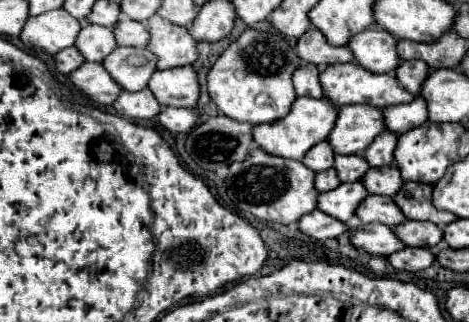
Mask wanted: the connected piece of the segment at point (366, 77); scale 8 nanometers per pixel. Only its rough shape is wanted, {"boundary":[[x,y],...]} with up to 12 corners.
{"boundary":[[329,64],[321,86],[337,106],[387,108],[415,98],[393,74]]}

